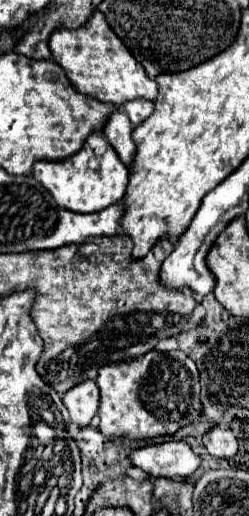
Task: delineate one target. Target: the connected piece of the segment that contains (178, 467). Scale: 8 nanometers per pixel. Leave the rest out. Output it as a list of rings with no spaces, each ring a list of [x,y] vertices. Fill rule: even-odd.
[[[173,440],[137,448],[129,454],[129,460],[133,462],[133,466],[141,468],[153,478],[187,478],[201,464],[201,458],[191,450],[189,444]]]

